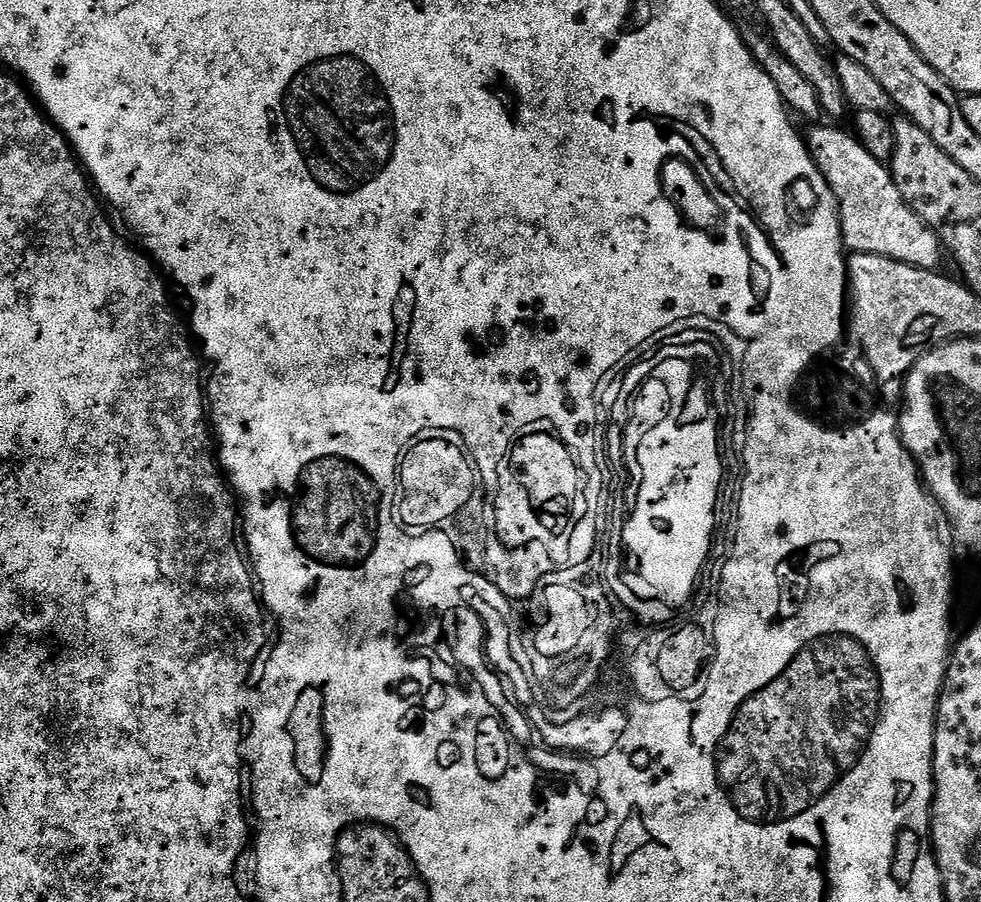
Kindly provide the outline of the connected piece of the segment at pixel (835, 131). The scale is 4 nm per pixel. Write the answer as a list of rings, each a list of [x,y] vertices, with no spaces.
[[[824,122],[817,128],[806,132],[808,153],[814,158],[818,170],[826,178],[830,190],[834,190],[836,201],[840,207],[840,229],[844,235],[845,249],[866,254],[882,254],[894,258],[898,262],[906,262],[915,268],[939,269],[940,259],[945,259],[946,252],[940,243],[940,237],[916,211],[902,198],[898,186],[894,182],[891,171],[885,161],[874,158],[870,150],[855,135],[843,132],[840,126],[832,122]]]

